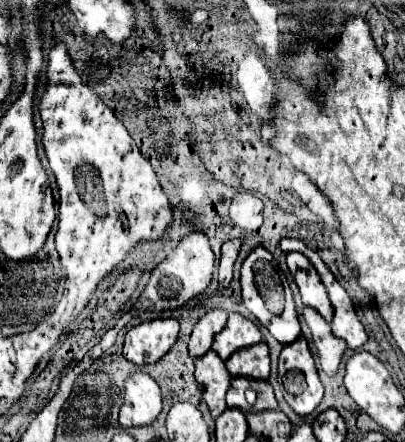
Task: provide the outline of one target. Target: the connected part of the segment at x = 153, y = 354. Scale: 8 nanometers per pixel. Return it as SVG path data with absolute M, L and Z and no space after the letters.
M148 320L128 330L124 340L124 358L142 366L158 362L178 340L178 320Z

